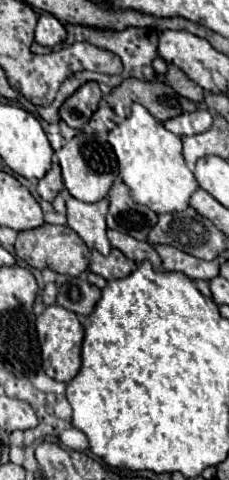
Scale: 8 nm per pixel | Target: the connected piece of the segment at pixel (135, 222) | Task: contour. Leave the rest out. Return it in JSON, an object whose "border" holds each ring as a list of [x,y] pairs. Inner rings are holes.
{"border":[[[117,178],[109,190],[107,228],[133,236],[135,240],[147,240],[147,234],[157,224],[157,214],[151,208],[137,204],[131,198],[127,184]]]}

